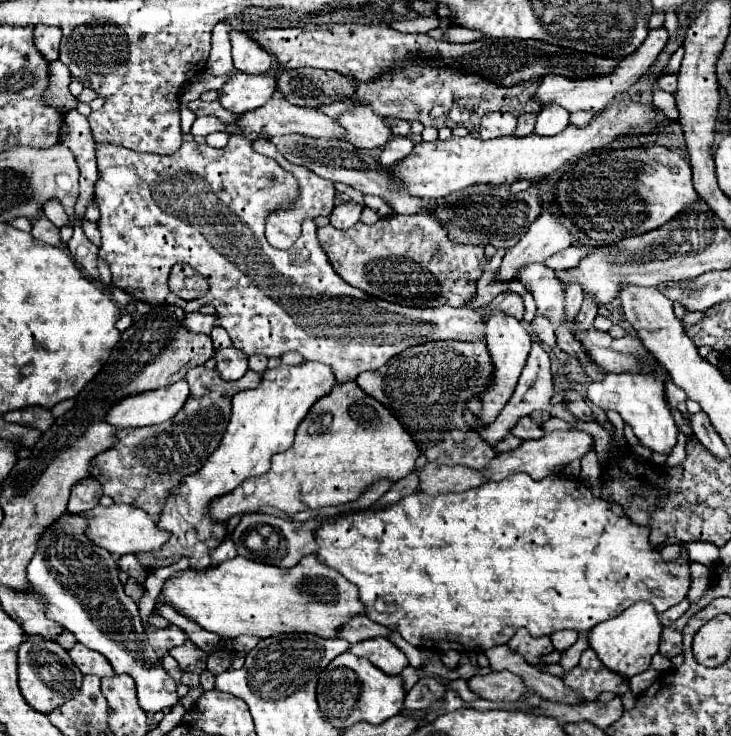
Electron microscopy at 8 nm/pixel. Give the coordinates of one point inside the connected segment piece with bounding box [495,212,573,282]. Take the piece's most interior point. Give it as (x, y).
(546, 237)

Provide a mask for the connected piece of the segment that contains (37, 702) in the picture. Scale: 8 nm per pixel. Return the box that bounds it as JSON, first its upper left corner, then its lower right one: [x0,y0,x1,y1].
[19,636,83,714]

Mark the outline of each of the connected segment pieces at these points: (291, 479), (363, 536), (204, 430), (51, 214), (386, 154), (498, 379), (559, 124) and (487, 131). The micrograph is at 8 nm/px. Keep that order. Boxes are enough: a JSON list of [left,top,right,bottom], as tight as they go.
[[209,382,421,522],[315,474,691,652],[89,366,261,522],[43,202,69,226],[379,136,413,166],[475,314,531,426],[533,104,569,136],[479,112,517,140]]

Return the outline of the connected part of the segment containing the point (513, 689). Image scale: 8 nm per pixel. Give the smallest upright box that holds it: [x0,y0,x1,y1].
[467,672,529,702]

